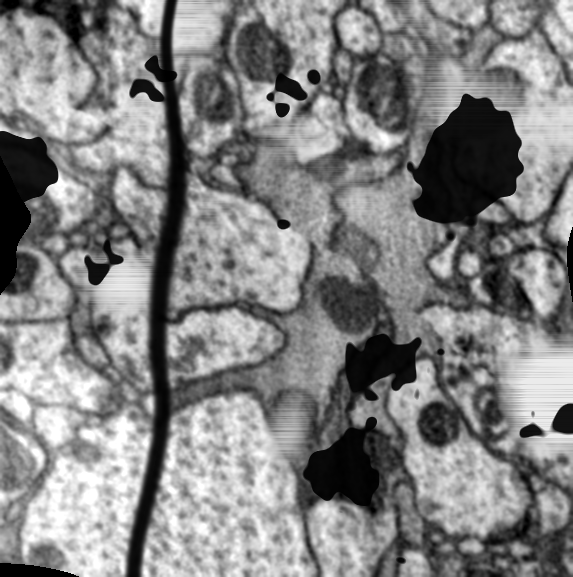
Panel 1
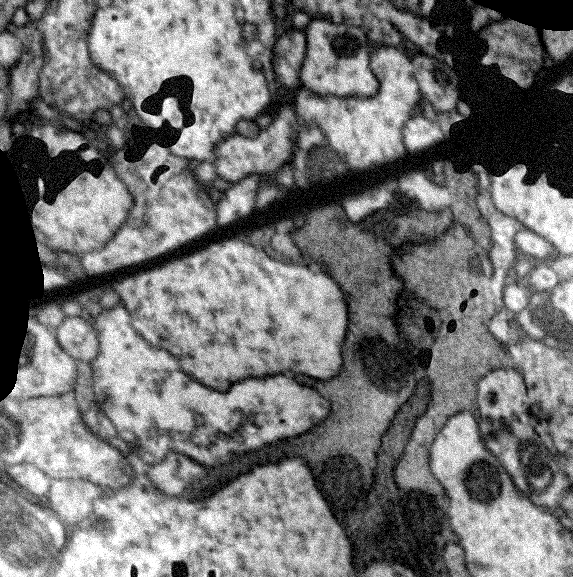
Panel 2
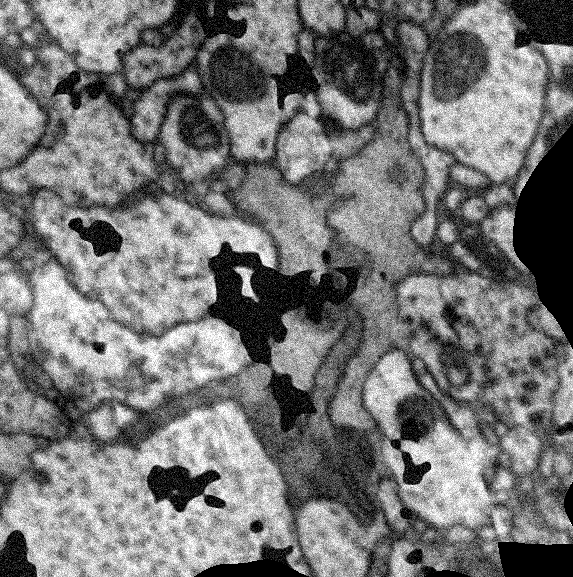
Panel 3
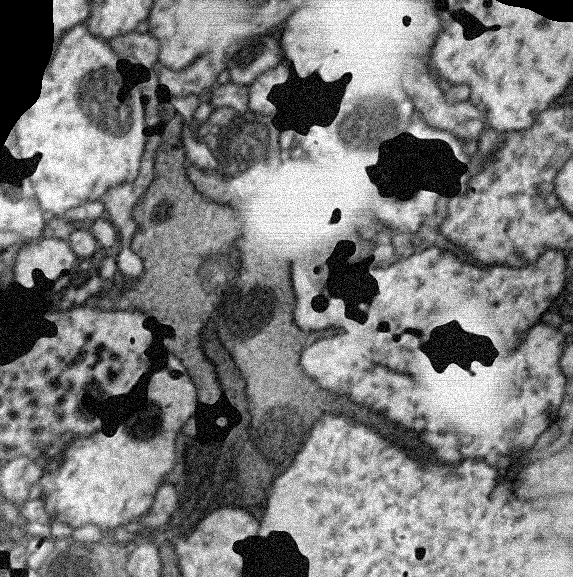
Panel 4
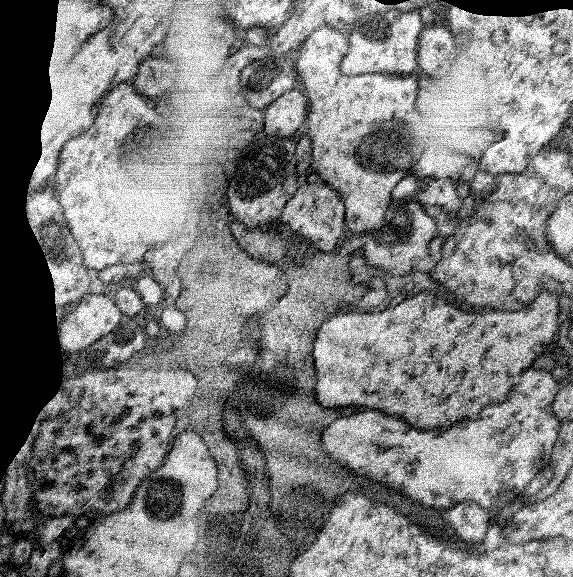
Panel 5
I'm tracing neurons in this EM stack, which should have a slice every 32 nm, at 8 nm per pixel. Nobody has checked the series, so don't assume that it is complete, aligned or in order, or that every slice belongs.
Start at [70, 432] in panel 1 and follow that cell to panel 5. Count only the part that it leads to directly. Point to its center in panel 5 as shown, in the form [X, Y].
[565, 559]

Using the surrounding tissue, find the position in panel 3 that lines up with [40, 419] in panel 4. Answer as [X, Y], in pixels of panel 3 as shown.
[503, 388]

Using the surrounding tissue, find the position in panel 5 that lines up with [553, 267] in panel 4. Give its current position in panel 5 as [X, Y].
[546, 311]

